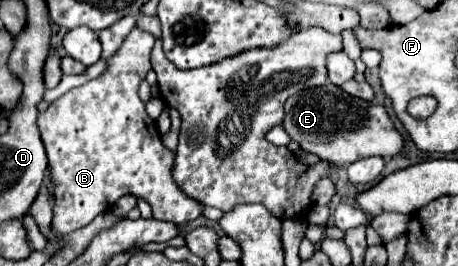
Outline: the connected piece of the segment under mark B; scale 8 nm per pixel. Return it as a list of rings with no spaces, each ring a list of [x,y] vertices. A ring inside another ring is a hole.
[[[135,27],[131,35],[123,41],[119,51],[109,59],[105,75],[67,91],[57,101],[53,101],[45,113],[39,115],[39,129],[49,159],[47,177],[53,183],[55,203],[53,203],[51,231],[55,235],[67,235],[77,231],[79,227],[89,225],[99,213],[109,211],[113,203],[123,195],[143,197],[153,207],[155,215],[153,219],[169,221],[175,225],[193,221],[203,213],[203,205],[187,197],[181,191],[181,187],[173,181],[171,171],[175,163],[175,153],[163,145],[161,135],[157,131],[157,123],[147,115],[145,103],[139,99],[139,83],[141,79],[145,79],[147,71],[151,69],[149,57],[153,43],[155,39],[151,33]]]

